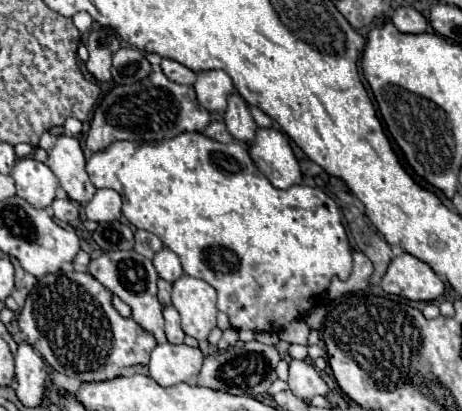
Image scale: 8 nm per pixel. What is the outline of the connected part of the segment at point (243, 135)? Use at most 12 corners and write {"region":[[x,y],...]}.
{"region":[[237,92],[227,98],[225,126],[243,144],[257,124]]}

